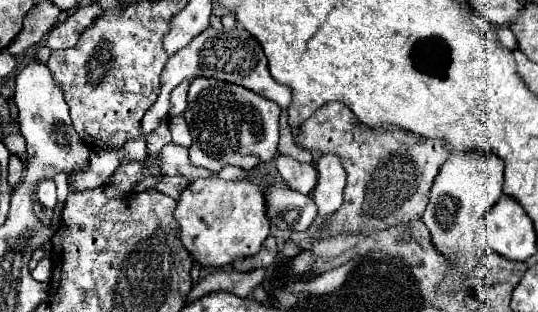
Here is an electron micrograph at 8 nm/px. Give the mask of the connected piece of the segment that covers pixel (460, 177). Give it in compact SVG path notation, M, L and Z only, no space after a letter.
M452 152L442 164L430 190L430 202L422 214L422 222L428 226L436 248L458 266L440 284L440 290L458 290L464 274L476 266L476 230L488 208L502 196L502 186L502 160L492 152Z

